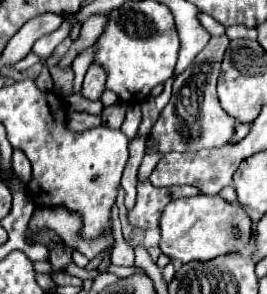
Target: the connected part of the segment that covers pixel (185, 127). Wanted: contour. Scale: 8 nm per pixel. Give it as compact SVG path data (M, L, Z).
M218 36L210 38L206 48L196 54L194 62L174 80L172 98L162 110L160 118L152 126L150 136L154 138L154 146L160 156L176 150L202 150L228 144L234 134L236 120L230 118L218 104L216 96L216 82L220 76L220 62L228 48L228 38Z

